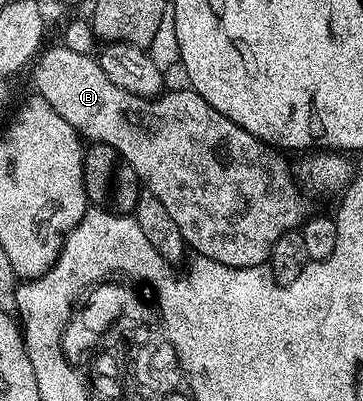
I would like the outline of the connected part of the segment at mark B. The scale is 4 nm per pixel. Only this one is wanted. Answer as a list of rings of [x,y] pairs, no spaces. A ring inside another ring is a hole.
[[[45,47],[31,69],[35,91],[46,100],[80,134],[92,144],[109,144],[136,171],[143,187],[153,192],[166,206],[170,218],[182,230],[182,238],[203,259],[231,268],[258,268],[269,263],[271,248],[288,231],[297,231],[310,215],[305,193],[281,153],[264,144],[254,134],[242,130],[230,118],[218,114],[206,98],[196,92],[165,91],[149,98],[130,94],[106,78],[95,55],[75,53],[63,47]]]

